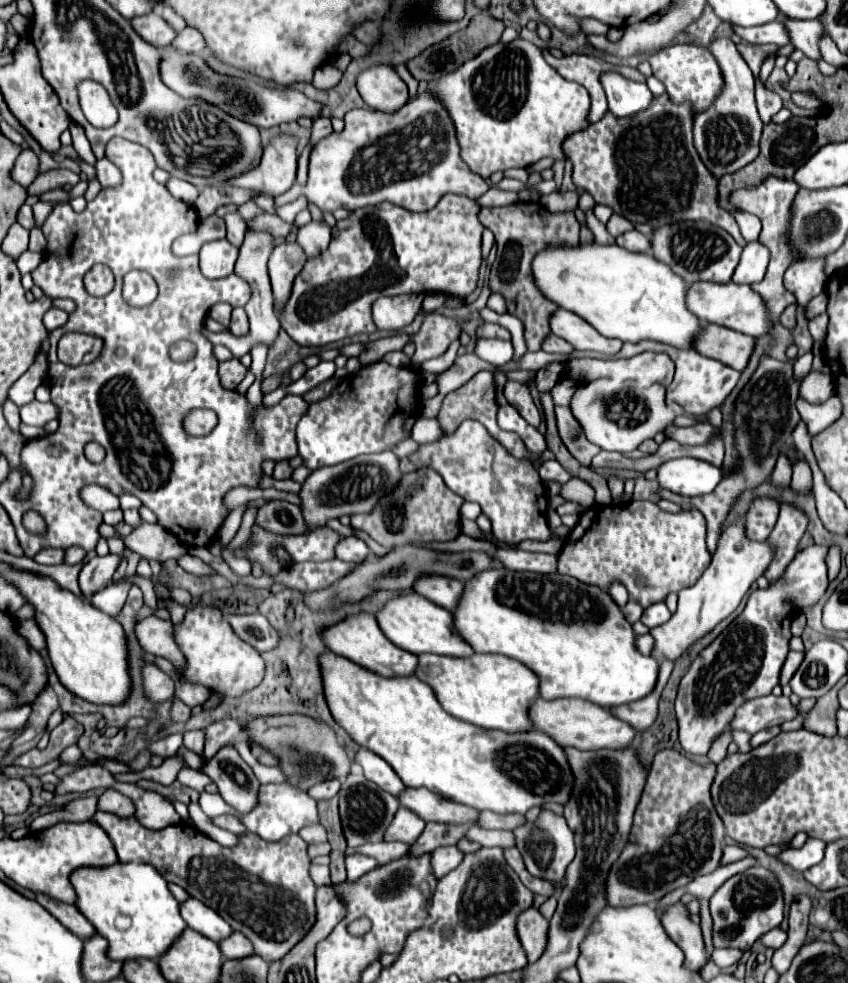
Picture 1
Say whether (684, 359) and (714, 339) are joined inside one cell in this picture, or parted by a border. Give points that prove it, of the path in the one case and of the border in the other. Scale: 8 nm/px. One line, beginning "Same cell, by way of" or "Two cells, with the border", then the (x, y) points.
Two cells, with the border (694, 349), (700, 352), (700, 354), (718, 360), (718, 362), (723, 362), (726, 366), (730, 366), (730, 368), (734, 368), (734, 370), (741, 373)

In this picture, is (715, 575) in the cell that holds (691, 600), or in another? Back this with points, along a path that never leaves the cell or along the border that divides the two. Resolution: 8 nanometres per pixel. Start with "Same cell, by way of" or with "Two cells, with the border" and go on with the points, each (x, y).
Same cell, by way of (700, 586)

